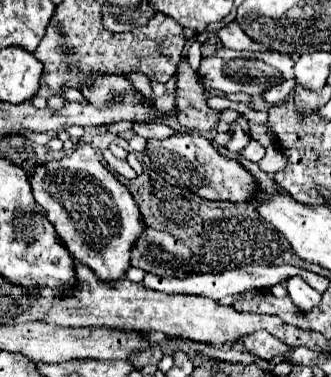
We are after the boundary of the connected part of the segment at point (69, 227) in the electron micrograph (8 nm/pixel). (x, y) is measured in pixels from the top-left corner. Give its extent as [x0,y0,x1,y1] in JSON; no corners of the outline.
[30,144,144,282]

